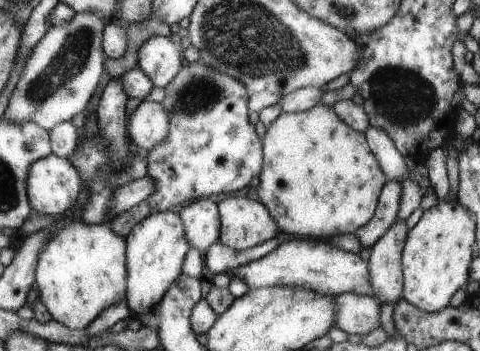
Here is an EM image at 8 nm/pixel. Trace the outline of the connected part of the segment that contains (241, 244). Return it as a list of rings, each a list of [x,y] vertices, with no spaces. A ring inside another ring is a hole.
[[[227,196],[225,200],[217,199],[218,210],[221,212],[221,236],[219,242],[231,250],[247,250],[253,248],[257,244],[269,241],[269,238],[277,236],[277,226],[273,215],[267,206],[263,206],[261,201],[249,200],[247,198],[239,198],[239,196]]]

